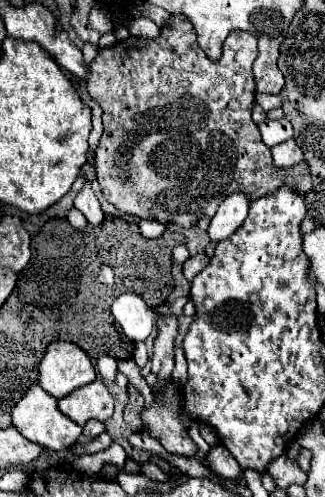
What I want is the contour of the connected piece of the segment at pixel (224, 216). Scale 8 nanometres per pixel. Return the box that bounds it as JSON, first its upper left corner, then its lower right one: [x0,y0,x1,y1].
[208,194,250,242]

